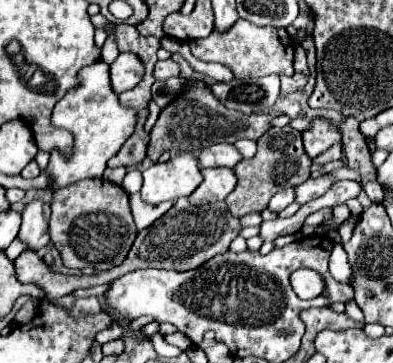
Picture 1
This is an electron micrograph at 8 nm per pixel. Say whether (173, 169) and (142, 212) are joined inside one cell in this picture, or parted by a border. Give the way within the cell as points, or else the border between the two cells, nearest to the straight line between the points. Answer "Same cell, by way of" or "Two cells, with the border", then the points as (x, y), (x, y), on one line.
Two cells, with the border (140, 192), (141, 197), (151, 205), (157, 205), (157, 203), (162, 203), (163, 201), (170, 200), (174, 202)

